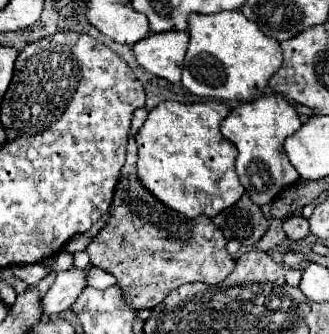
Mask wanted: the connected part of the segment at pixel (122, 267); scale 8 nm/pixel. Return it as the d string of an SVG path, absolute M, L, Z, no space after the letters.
M137 143L127 145L127 159L115 185L111 213L103 229L87 245L91 263L117 279L123 299L131 309L153 309L169 291L183 283L203 281L217 285L233 271L233 257L225 249L227 239L211 219L199 215L187 219L151 195L137 177Z

